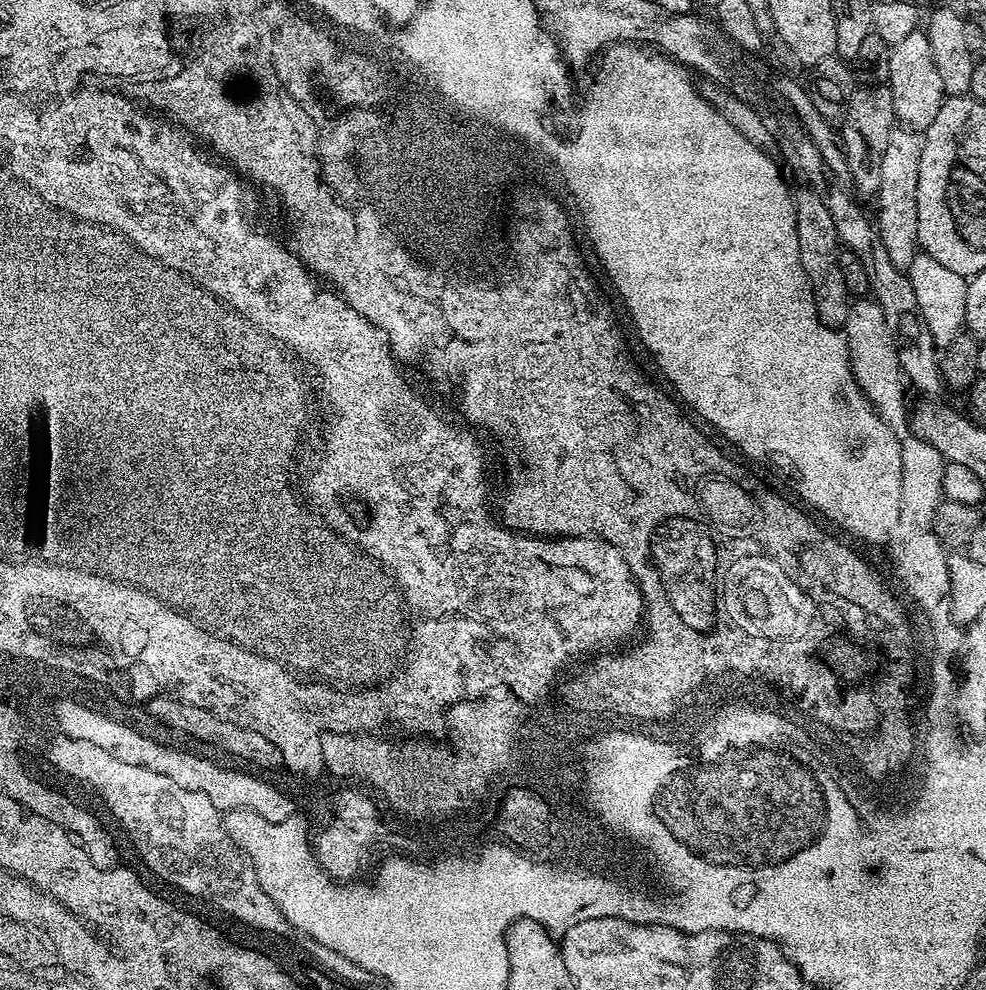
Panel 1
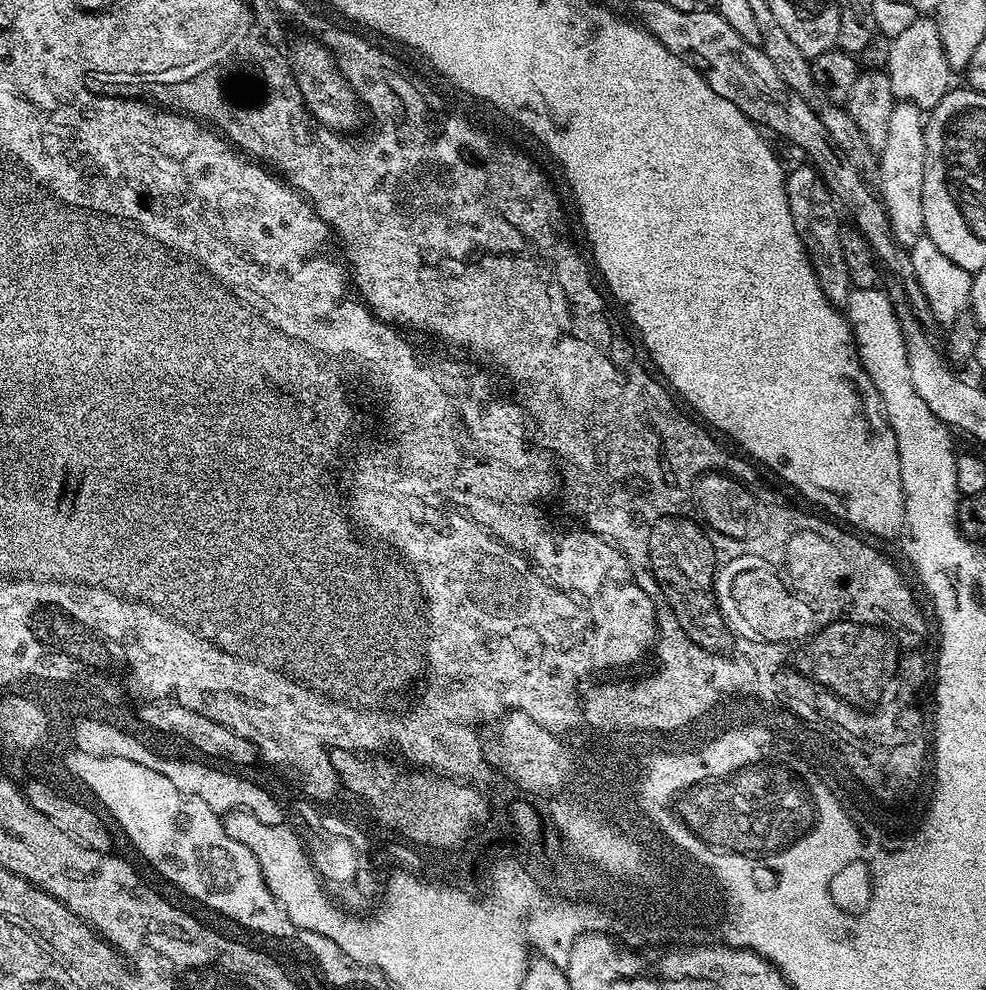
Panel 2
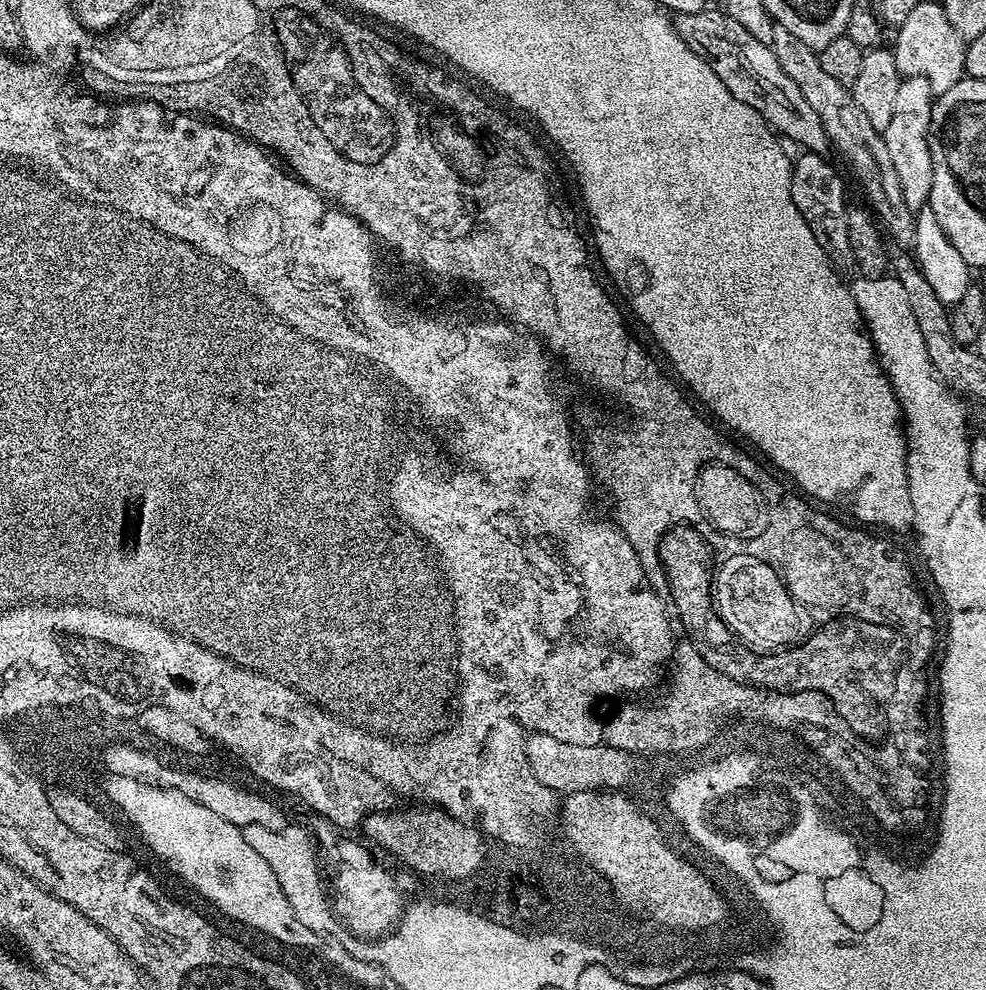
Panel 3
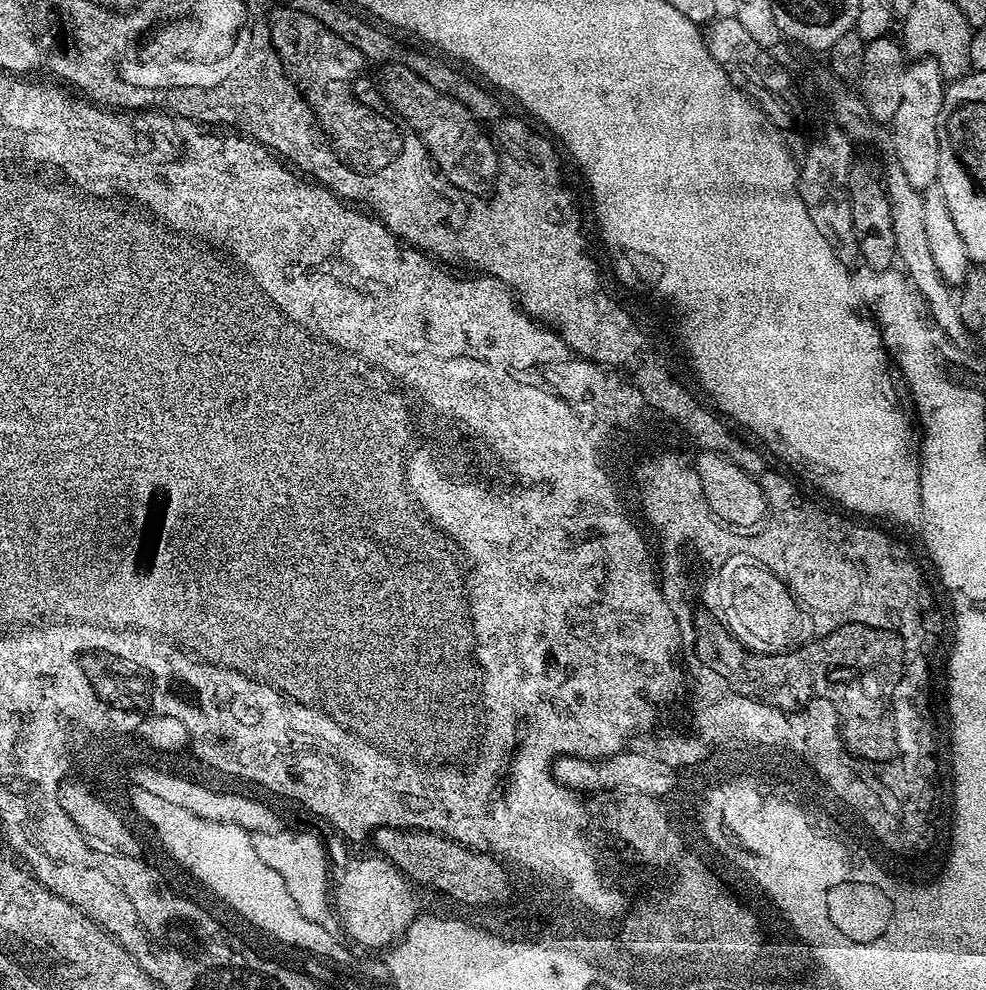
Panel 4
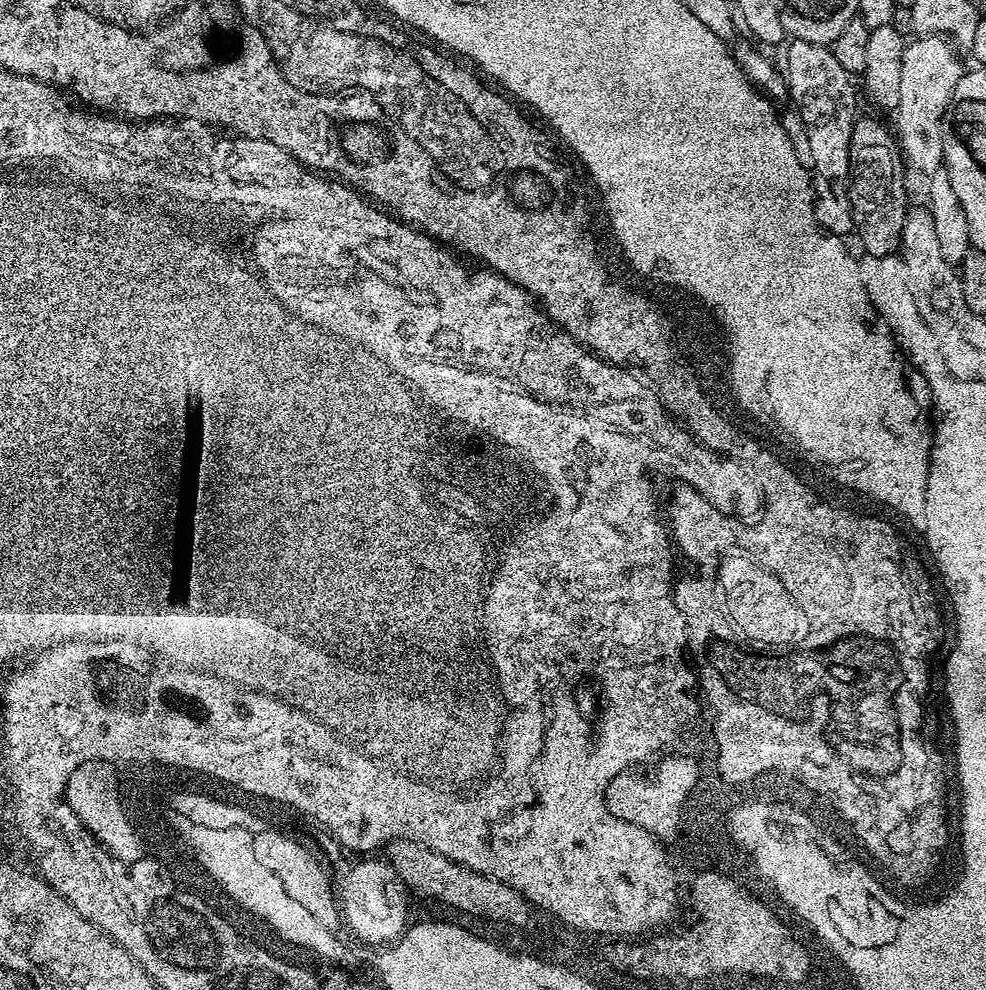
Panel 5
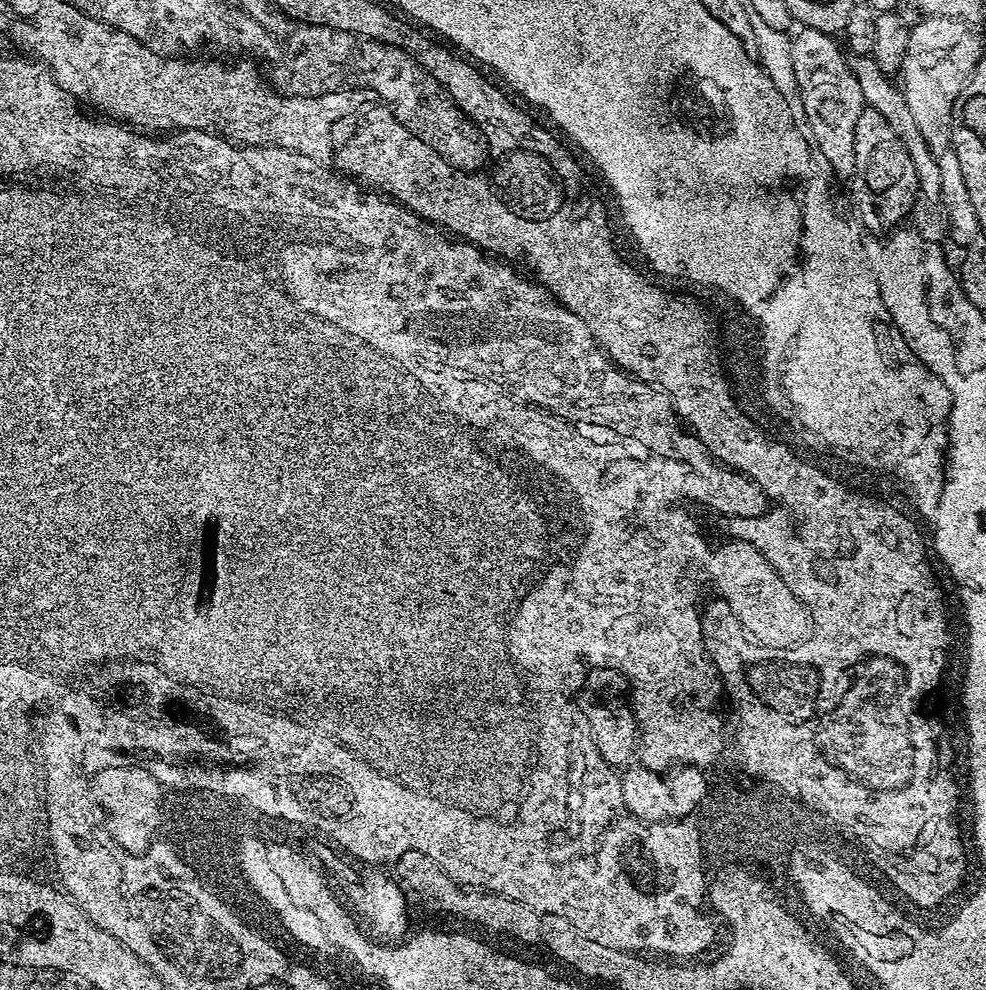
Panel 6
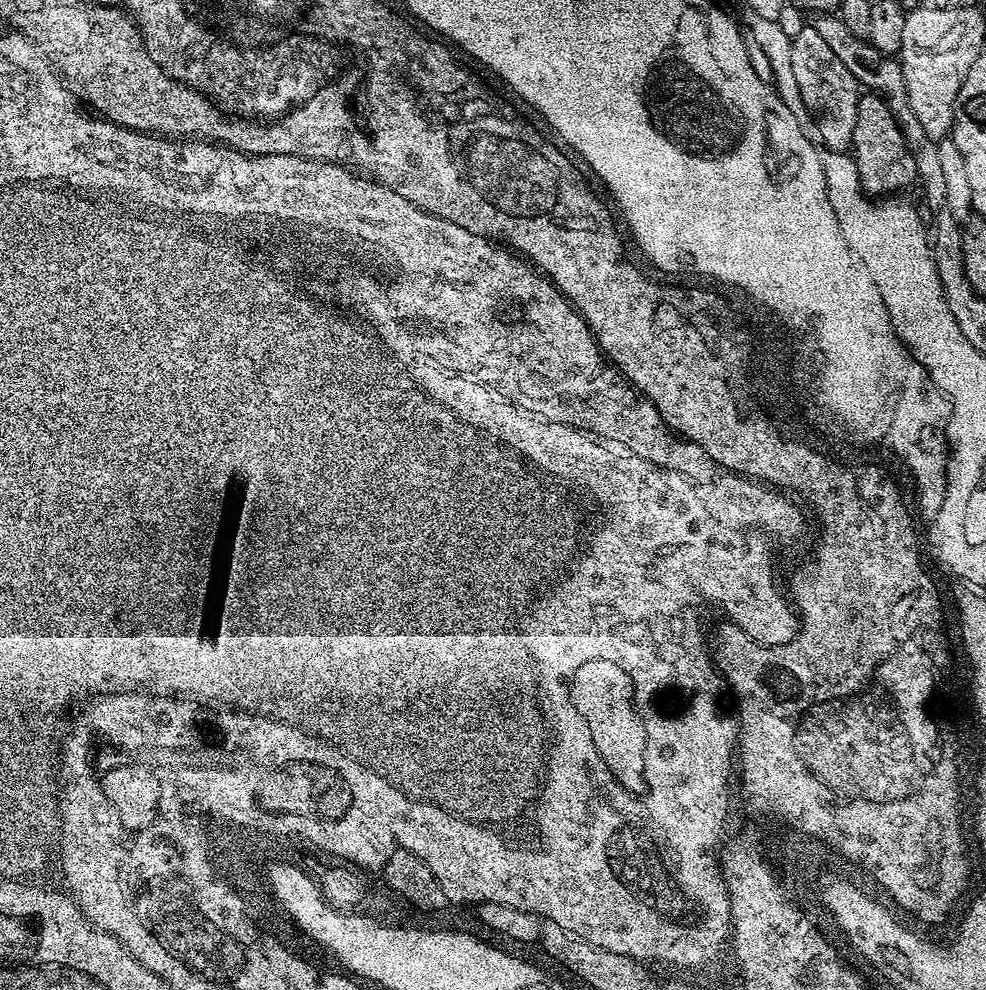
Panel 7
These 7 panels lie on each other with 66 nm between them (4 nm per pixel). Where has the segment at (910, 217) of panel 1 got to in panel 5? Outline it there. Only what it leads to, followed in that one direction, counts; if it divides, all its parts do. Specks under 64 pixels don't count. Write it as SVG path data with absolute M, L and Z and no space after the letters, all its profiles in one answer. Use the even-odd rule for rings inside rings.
M924 34L907 45L902 54L901 97L894 111L894 135L907 167L931 174L941 171L944 162L944 113L962 75L960 60L943 35Z

